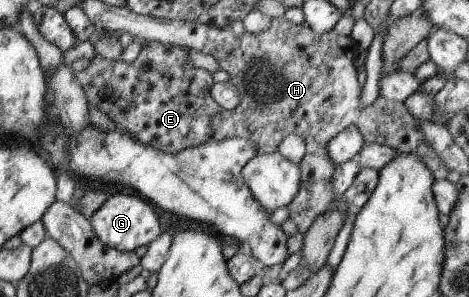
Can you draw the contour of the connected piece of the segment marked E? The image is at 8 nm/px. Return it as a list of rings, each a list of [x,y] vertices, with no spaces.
[[[146,41],[131,63],[97,55],[90,60],[88,70],[74,72],[74,75],[83,87],[89,105],[107,105],[107,111],[111,107],[109,119],[116,129],[127,131],[139,143],[163,153],[177,153],[211,138],[211,117],[222,110],[209,95],[210,71],[193,67],[187,54],[188,51],[179,47]]]

